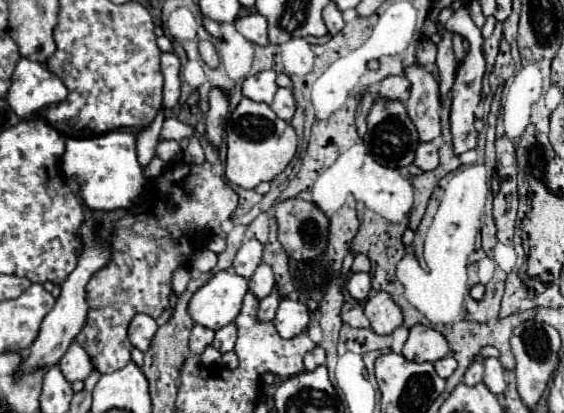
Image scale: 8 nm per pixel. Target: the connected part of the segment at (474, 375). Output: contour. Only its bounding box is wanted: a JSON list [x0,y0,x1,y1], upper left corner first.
[464,358,484,386]

